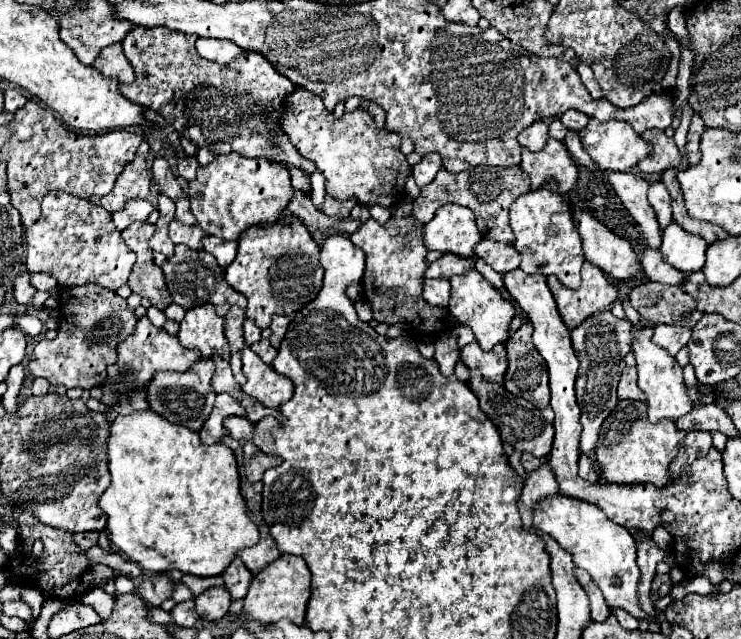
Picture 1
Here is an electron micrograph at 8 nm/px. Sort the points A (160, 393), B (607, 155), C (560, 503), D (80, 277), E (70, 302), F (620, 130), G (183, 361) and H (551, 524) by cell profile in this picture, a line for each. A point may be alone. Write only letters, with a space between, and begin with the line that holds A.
A
B F
C H
D
E
G

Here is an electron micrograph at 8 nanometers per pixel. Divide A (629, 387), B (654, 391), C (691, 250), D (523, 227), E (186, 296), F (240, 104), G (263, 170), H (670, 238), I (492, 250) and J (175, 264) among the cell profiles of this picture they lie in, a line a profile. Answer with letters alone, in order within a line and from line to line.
A
B
C H
D
E J
F
G
I

